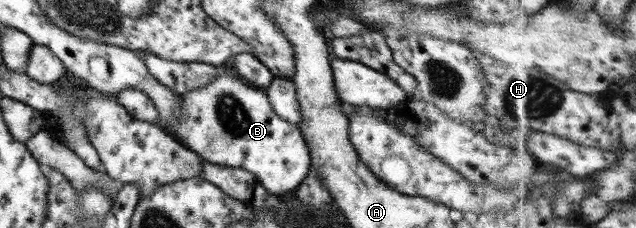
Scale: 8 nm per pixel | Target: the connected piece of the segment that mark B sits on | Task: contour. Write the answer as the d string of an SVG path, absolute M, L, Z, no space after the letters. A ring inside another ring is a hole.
M226 70L224 73L218 73L207 86L178 95L178 98L182 103L176 115L170 121L158 121L158 125L180 144L194 151L202 161L244 169L255 176L261 187L276 195L297 188L304 179L310 168L310 155L303 135L299 127L285 121L271 109L265 91L247 85L232 70Z

